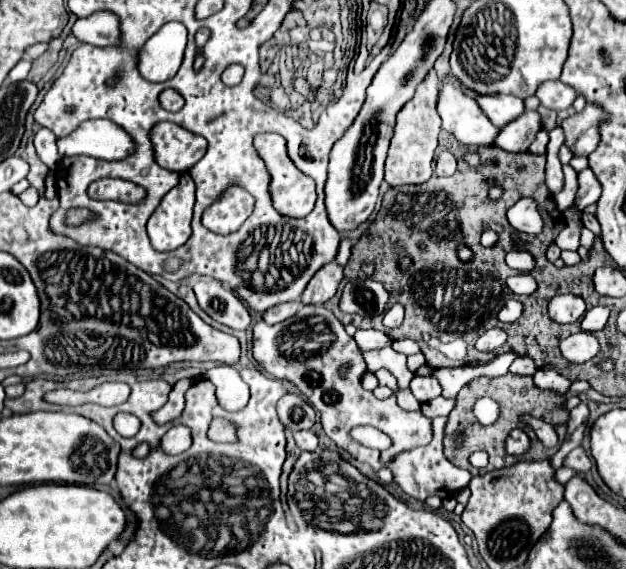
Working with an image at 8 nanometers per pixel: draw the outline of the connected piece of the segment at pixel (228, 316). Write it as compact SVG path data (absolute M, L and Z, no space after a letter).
M207 280L197 282L193 286L199 306L217 322L225 326L249 326L251 316L245 304L227 288L223 288L221 282Z

